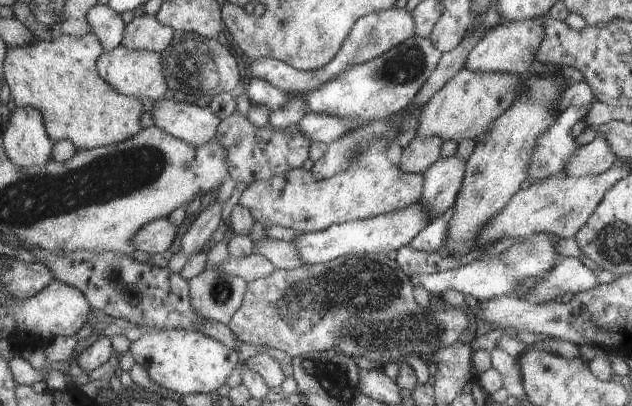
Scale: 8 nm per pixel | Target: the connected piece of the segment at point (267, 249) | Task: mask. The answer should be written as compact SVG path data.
M269 236L260 242L255 242L255 253L262 254L268 258L277 269L293 270L304 264L299 256L298 250L293 243L287 241L278 241Z

